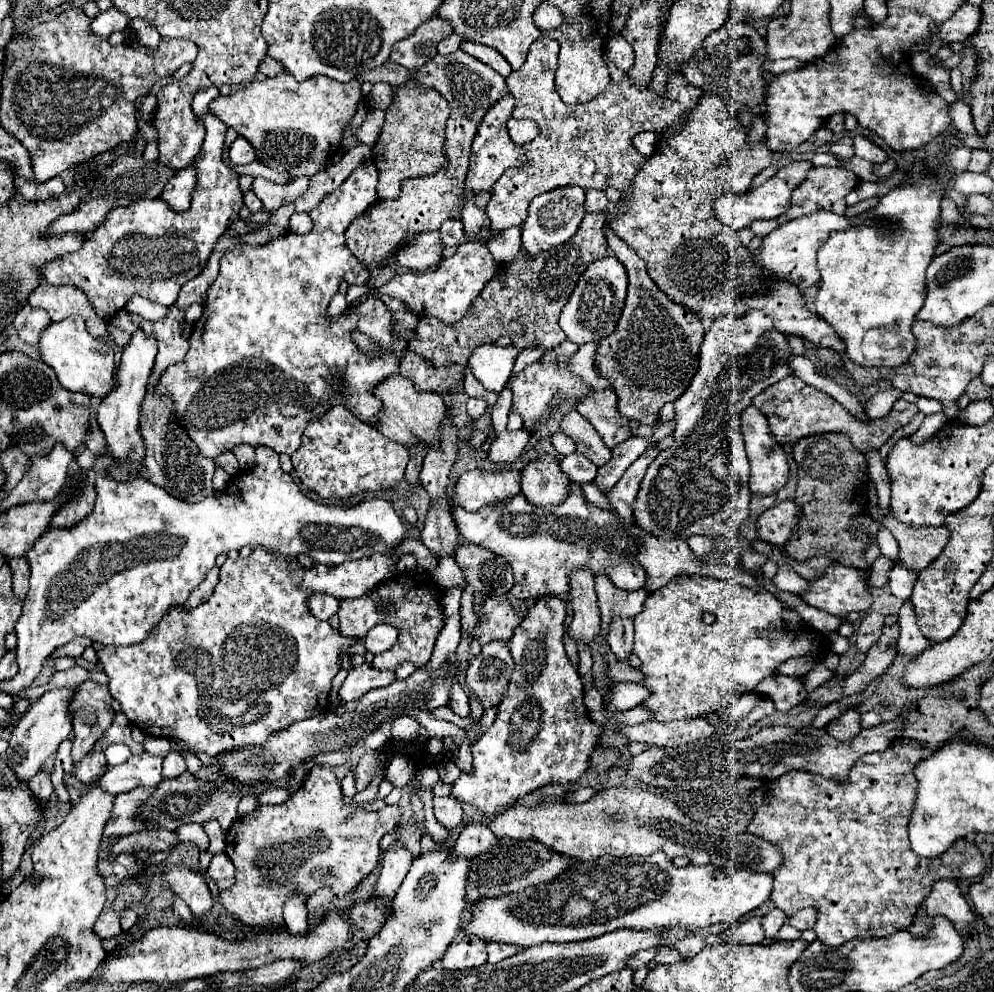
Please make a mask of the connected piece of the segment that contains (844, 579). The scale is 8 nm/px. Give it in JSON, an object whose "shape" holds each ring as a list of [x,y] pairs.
{"shape":[[[834,564],[822,578],[808,584],[810,590],[802,596],[802,600],[830,614],[846,616],[852,610],[868,610],[872,604],[868,592],[870,584],[858,568]]]}

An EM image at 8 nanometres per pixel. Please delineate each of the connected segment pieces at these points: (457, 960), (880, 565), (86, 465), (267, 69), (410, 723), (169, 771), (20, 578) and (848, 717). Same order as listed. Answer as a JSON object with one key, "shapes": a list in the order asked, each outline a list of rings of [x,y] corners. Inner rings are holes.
{"shapes":[[[[464,938],[448,946],[446,956],[442,958],[444,970],[468,970],[482,966],[486,962],[486,944],[480,938]]],[[[878,556],[878,560],[872,566],[872,574],[870,574],[870,582],[874,588],[880,588],[882,582],[888,580],[888,572],[896,566],[896,562],[888,562],[886,556]]],[[[84,448],[84,450],[80,450],[80,452],[76,454],[76,462],[78,462],[78,466],[80,466],[82,470],[90,470],[90,468],[94,466],[94,460],[96,460],[96,456],[94,456],[88,448]]],[[[264,56],[264,60],[260,62],[258,70],[260,70],[262,74],[266,74],[266,76],[278,76],[278,74],[284,70],[284,66],[280,66],[280,62],[272,60],[270,56]]],[[[406,714],[406,716],[396,718],[396,722],[392,724],[392,736],[398,740],[404,740],[404,742],[410,742],[417,737],[418,728],[420,728],[418,720],[414,716]]],[[[170,752],[164,758],[164,768],[162,768],[162,778],[178,778],[186,770],[184,758],[180,752]]],[[[14,558],[8,560],[8,566],[12,568],[12,586],[14,594],[22,600],[26,600],[28,594],[28,582],[30,582],[30,566],[26,558]]],[[[854,708],[842,712],[838,718],[826,724],[826,730],[834,734],[834,738],[840,738],[840,740],[854,738],[860,732],[860,712]]]]}

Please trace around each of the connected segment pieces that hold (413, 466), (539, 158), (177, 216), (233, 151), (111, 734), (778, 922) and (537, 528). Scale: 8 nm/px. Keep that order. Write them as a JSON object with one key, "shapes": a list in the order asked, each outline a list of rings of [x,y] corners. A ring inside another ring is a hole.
{"shapes":[[[[394,374],[386,380],[382,380],[374,394],[384,402],[384,410],[378,422],[378,430],[400,444],[412,446],[412,458],[406,468],[406,480],[408,484],[418,484],[418,474],[422,468],[424,454],[428,454],[428,446],[438,446],[440,442],[440,422],[444,420],[444,414],[448,414],[448,406],[440,394],[434,392],[416,392],[410,380],[404,380],[400,374]],[[406,384],[406,394],[400,394]]],[[[540,38],[536,40],[532,46],[530,46],[530,52],[528,52],[528,60],[524,62],[524,66],[520,70],[514,70],[508,78],[506,78],[506,84],[508,84],[508,90],[514,94],[516,98],[516,108],[514,108],[514,118],[532,118],[534,122],[538,122],[540,126],[540,134],[522,146],[526,158],[528,158],[528,166],[524,168],[516,168],[516,170],[506,170],[500,180],[494,184],[492,188],[492,198],[486,206],[486,212],[492,220],[492,230],[494,232],[500,232],[508,226],[520,226],[526,218],[526,208],[530,204],[530,200],[542,192],[548,192],[548,190],[554,190],[554,188],[560,188],[560,186],[580,186],[582,190],[604,190],[604,188],[616,188],[620,190],[620,198],[616,208],[614,208],[614,220],[622,214],[626,214],[628,210],[628,204],[630,204],[630,184],[632,184],[632,178],[636,174],[636,170],[640,166],[644,166],[644,162],[648,160],[648,156],[642,156],[634,146],[632,146],[632,138],[638,134],[638,132],[644,132],[644,130],[652,130],[652,132],[658,132],[666,126],[670,126],[672,122],[678,122],[680,120],[680,114],[682,110],[692,110],[696,106],[696,102],[700,100],[702,96],[702,90],[700,88],[694,88],[692,84],[686,82],[684,76],[676,76],[672,78],[670,82],[670,90],[668,90],[668,100],[666,98],[660,98],[656,96],[648,86],[646,88],[638,88],[638,86],[632,86],[630,80],[626,78],[624,84],[608,84],[608,88],[598,94],[596,98],[592,98],[590,102],[584,102],[584,104],[576,104],[576,106],[570,106],[566,102],[562,102],[558,98],[558,92],[554,88],[554,74],[556,74],[556,56],[558,56],[558,42],[556,40],[550,40],[550,38]],[[624,124],[624,134],[616,134],[620,130],[620,126]]],[[[206,88],[194,98],[194,110],[206,126],[206,138],[194,160],[198,168],[198,186],[192,194],[190,208],[186,212],[174,212],[162,198],[144,198],[132,206],[112,210],[102,226],[96,226],[92,234],[84,236],[80,250],[40,266],[38,272],[48,284],[80,286],[102,318],[114,316],[134,294],[162,306],[172,306],[176,302],[180,288],[204,270],[232,214],[242,206],[238,174],[222,160],[228,128],[210,114],[210,104],[218,96],[218,88]]],[[[238,136],[232,144],[230,144],[230,152],[228,152],[232,164],[250,164],[256,160],[256,154],[252,150],[252,144],[244,138]]],[[[115,713],[114,719],[109,728],[104,732],[103,736],[95,743],[90,753],[95,751],[103,752],[112,743],[126,744],[132,754],[141,754],[144,752],[142,744],[134,742],[131,737],[131,729],[133,724],[127,719],[123,713]]],[[[772,910],[772,912],[768,912],[766,916],[762,916],[760,918],[760,922],[762,922],[762,928],[764,928],[764,934],[766,934],[766,938],[772,938],[772,936],[776,936],[776,932],[778,932],[778,928],[786,922],[786,914],[782,912],[782,910]]],[[[652,442],[612,486],[607,499],[614,512],[592,506],[586,502],[578,484],[572,484],[568,500],[560,506],[540,508],[530,504],[524,494],[518,494],[506,504],[484,506],[484,510],[478,512],[466,512],[462,506],[452,506],[452,518],[466,542],[502,554],[510,562],[516,582],[570,582],[572,568],[576,568],[576,556],[572,554],[578,554],[578,568],[588,566],[590,570],[596,570],[596,574],[614,574],[614,586],[622,590],[638,590],[646,580],[644,568],[634,560],[642,544],[636,536],[628,534],[628,528],[636,524],[632,506],[640,490],[640,482],[644,480],[646,468],[658,454],[658,442]]]]}

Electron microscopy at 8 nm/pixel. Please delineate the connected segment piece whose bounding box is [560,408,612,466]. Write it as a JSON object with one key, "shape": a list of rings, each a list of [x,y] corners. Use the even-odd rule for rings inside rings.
{"shape":[[[574,408],[570,410],[560,424],[562,432],[566,436],[570,436],[576,442],[576,452],[584,454],[586,458],[590,458],[592,462],[596,462],[596,466],[602,466],[610,460],[612,452],[608,446],[604,446],[602,438],[596,434],[596,430],[590,426],[590,422]]]}

